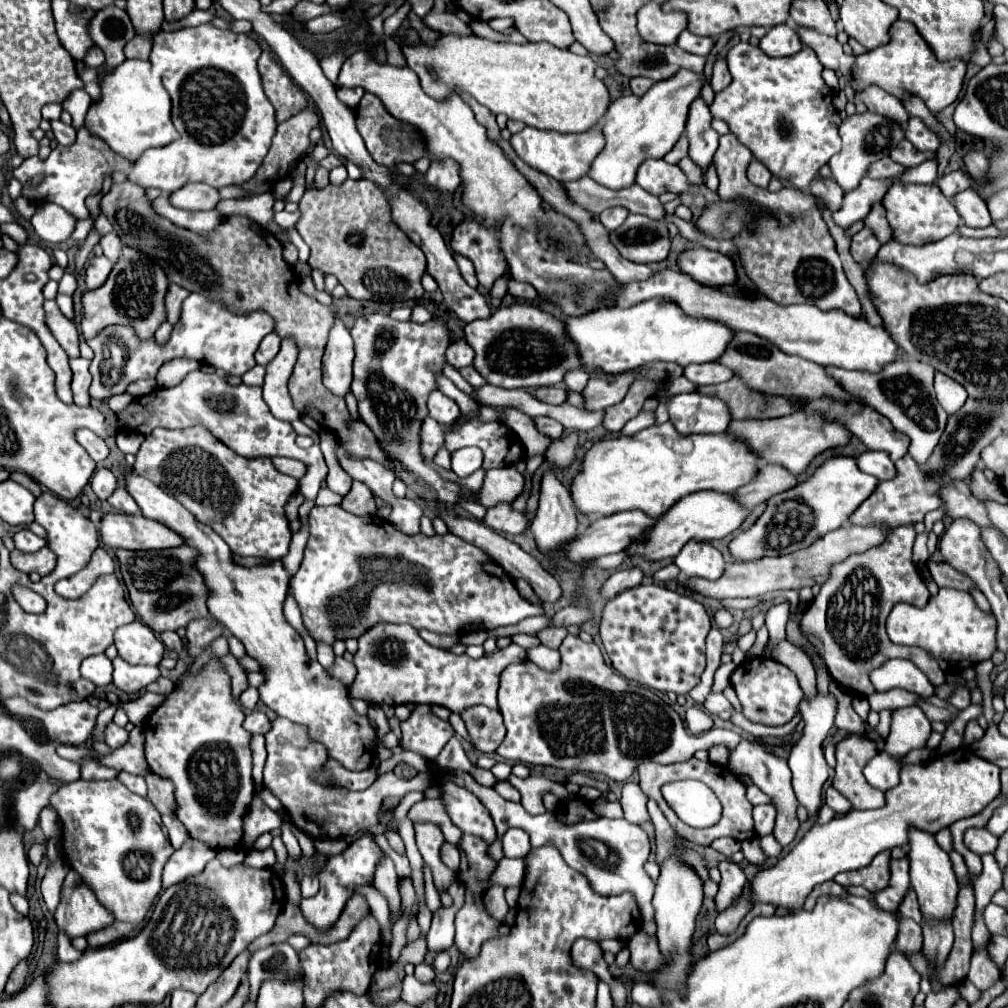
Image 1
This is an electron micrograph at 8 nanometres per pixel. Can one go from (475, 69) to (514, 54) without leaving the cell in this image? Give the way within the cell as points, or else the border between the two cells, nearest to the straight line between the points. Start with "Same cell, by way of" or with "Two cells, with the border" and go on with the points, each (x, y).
Same cell, by way of (475, 63)

